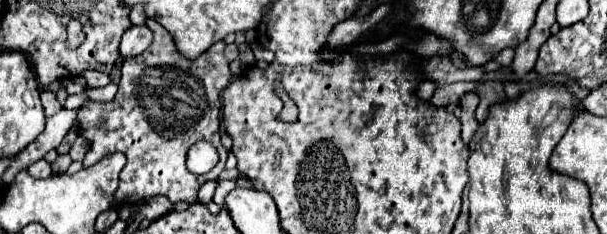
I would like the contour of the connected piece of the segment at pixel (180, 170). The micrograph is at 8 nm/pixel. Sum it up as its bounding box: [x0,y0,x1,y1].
[75,19,231,205]

